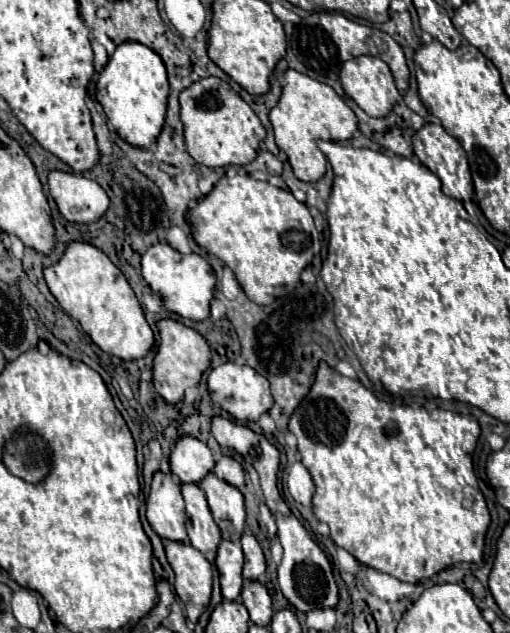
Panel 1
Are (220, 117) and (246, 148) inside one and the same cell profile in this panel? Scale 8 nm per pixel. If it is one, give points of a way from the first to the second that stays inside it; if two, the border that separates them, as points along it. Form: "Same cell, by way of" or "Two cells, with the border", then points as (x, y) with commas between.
Same cell, by way of (224, 138)

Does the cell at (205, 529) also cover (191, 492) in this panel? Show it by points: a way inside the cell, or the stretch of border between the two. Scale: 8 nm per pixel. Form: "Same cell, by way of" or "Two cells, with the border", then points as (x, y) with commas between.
Same cell, by way of (201, 509)

